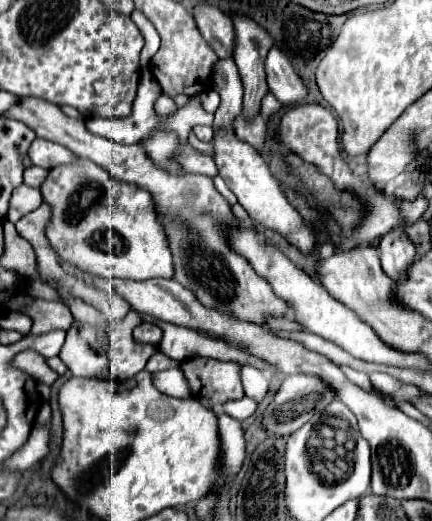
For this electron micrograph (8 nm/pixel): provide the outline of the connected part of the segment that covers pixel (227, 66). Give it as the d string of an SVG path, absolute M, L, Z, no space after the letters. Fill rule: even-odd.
M219 60L213 74L213 90L219 92L220 104L215 112L213 130L215 132L233 132L233 120L241 113L243 86L233 60Z

